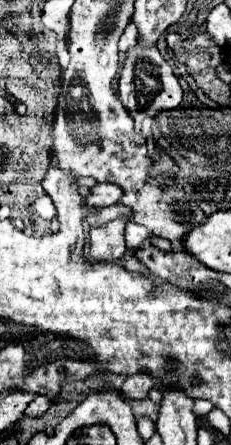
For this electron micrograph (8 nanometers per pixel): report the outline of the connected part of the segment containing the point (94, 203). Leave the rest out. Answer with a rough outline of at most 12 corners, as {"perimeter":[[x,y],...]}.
{"perimeter":[[95,184],[85,198],[87,210],[107,208],[121,196],[115,184]]}

